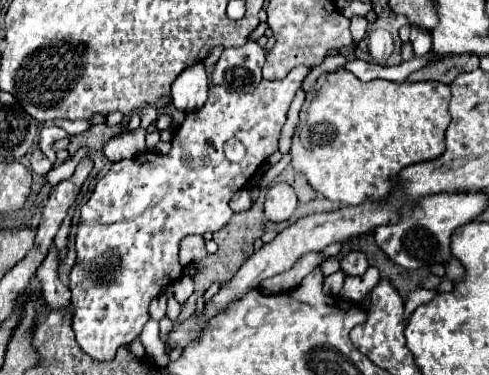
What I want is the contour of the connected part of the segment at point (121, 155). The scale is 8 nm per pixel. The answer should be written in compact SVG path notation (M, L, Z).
M139 127L133 133L123 133L106 143L103 153L109 161L116 162L129 159L146 151L145 138L147 131Z

